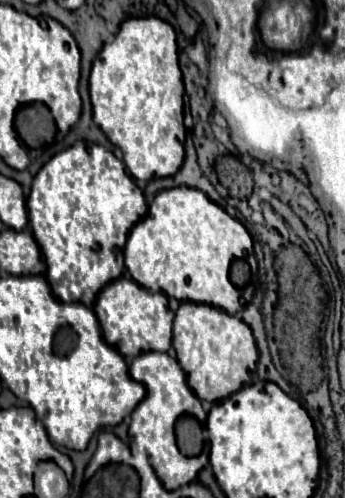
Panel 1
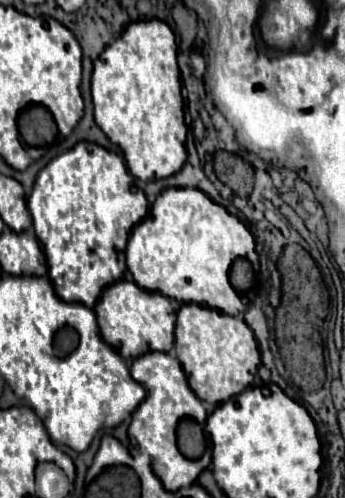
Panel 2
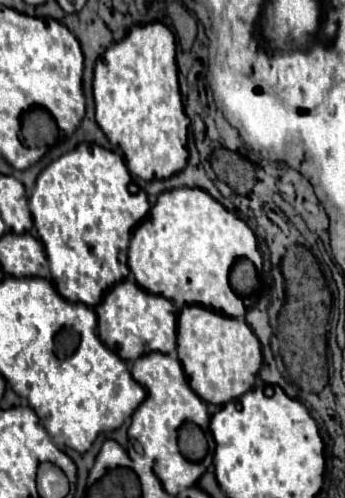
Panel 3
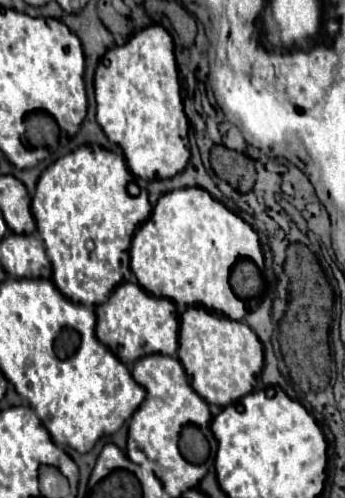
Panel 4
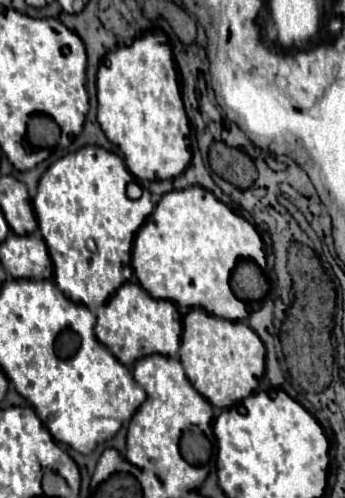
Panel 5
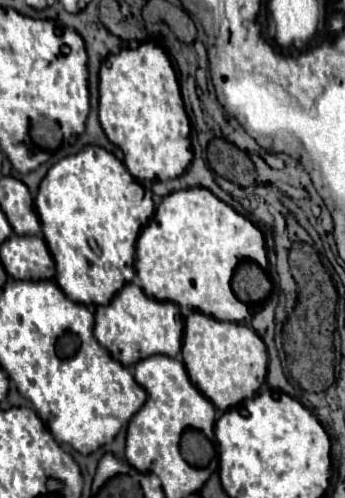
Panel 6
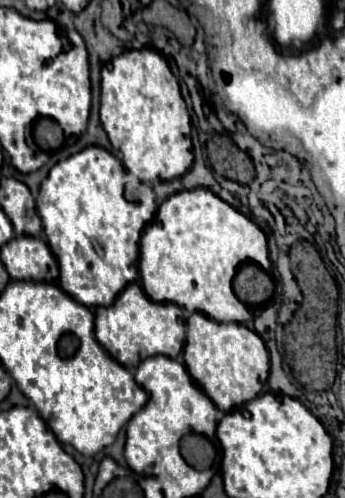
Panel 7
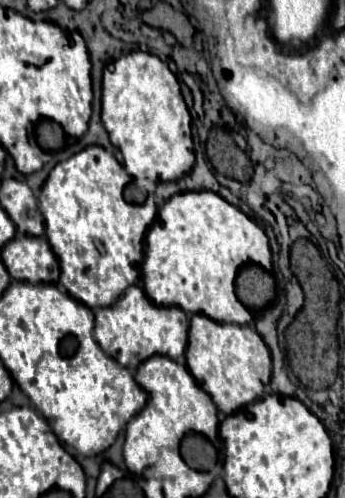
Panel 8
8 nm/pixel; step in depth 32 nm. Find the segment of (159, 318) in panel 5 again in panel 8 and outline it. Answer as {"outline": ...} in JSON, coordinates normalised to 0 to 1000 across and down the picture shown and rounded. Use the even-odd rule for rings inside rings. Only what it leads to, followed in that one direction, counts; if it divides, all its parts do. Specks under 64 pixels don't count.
{"outline":[[[383,574],[359,594],[313,614],[313,618],[278,618],[278,655],[272,655],[272,679],[290,691],[290,699],[348,727],[359,739],[377,743],[406,735],[429,715],[470,711],[487,719],[522,719],[539,707],[545,691],[545,635],[522,618],[493,614],[452,614],[441,602],[429,602],[412,574]]]}

